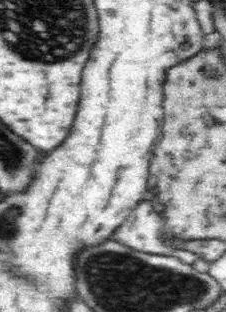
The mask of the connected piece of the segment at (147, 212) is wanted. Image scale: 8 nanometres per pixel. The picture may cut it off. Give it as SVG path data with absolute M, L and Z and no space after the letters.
M149 199L140 201L130 216L113 231L112 239L120 239L119 244L143 253L175 256L192 265L199 255L173 247L161 239L163 218L153 208L153 202Z

